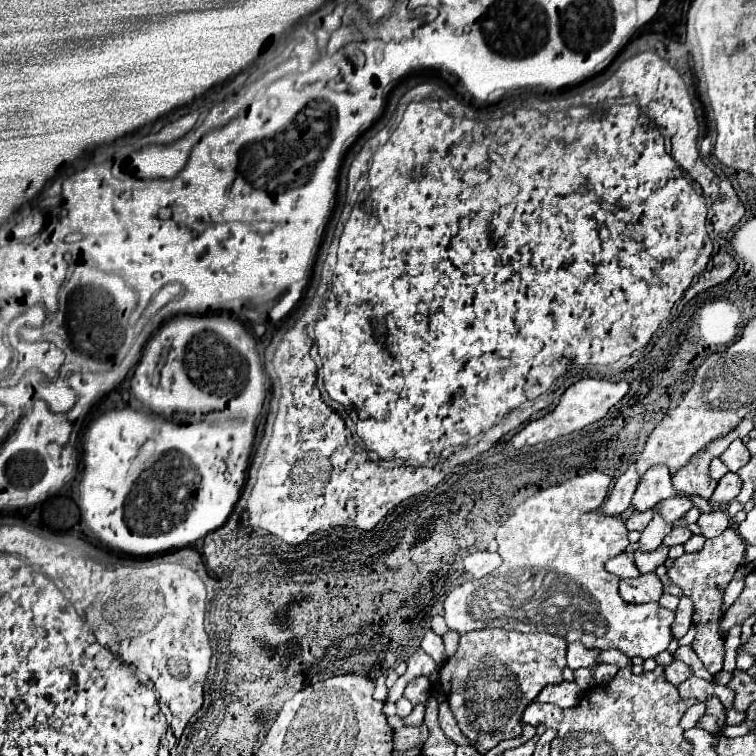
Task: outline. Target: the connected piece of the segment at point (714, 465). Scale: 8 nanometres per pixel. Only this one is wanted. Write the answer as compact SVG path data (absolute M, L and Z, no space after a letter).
M713 458L713 460L711 460L709 474L711 474L711 478L713 478L713 480L721 480L727 472L729 472L729 468L727 468L719 458Z

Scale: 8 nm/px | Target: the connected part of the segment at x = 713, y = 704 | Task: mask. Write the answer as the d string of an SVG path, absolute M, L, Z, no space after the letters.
M711 698L705 704L707 704L707 710L705 710L705 716L699 720L699 726L709 734L721 734L721 728L725 726L725 718L727 718L723 704L717 698Z

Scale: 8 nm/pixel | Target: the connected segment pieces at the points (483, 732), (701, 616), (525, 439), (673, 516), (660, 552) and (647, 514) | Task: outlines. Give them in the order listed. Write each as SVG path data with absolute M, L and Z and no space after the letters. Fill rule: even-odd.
M485 628L467 632L459 640L459 650L441 668L441 688L459 722L461 732L479 754L489 752L501 740L521 736L519 718L527 704L547 686L563 682L567 640L535 632L521 634L505 628Z
M727 528L721 536L705 540L705 546L697 554L683 554L673 562L671 568L667 568L667 576L673 584L677 584L683 590L683 596L693 600L693 624L697 626L697 634L691 642L693 652L701 658L705 668L715 676L719 670L723 670L723 636L719 634L719 618L723 612L723 592L727 584L733 580L735 570L745 560L745 544L741 536Z
M583 378L579 382L575 382L573 386L569 386L565 390L565 394L561 396L559 406L537 420L531 420L527 426L523 426L513 438L511 438L511 446L513 448L523 448L523 446L533 446L539 442L547 442L565 434L571 434L575 430L581 430L597 420L601 420L609 408L613 408L625 394L629 392L629 382L621 380L621 382L609 382L609 380L595 380L595 378Z
M673 496L673 498L659 502L659 512L669 524L683 518L691 508L693 508L693 502L687 496Z
M665 544L655 548L653 552L635 552L635 564L637 564L639 572L641 574L655 572L655 568L667 560L667 552L669 552L669 548Z
M645 510L645 512L633 512L631 514L631 518L625 522L627 524L627 530L637 530L637 532L641 532L647 524L649 524L649 520L653 518L653 510Z

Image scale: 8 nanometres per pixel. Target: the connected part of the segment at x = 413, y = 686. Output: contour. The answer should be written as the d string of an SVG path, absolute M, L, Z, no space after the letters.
M419 676L419 678L413 678L407 686L405 686L405 692L403 696L415 706L415 704L425 704L431 696L433 696L433 690L431 690L431 682L427 676Z

